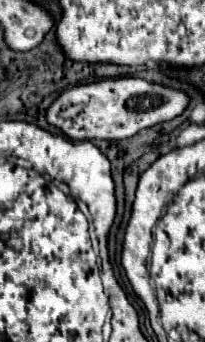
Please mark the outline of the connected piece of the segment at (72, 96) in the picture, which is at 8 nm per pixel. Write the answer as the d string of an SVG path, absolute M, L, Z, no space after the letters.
M136 77L102 79L64 91L46 111L46 121L74 141L126 139L140 129L178 117L188 105L188 97L176 89L148 83Z

